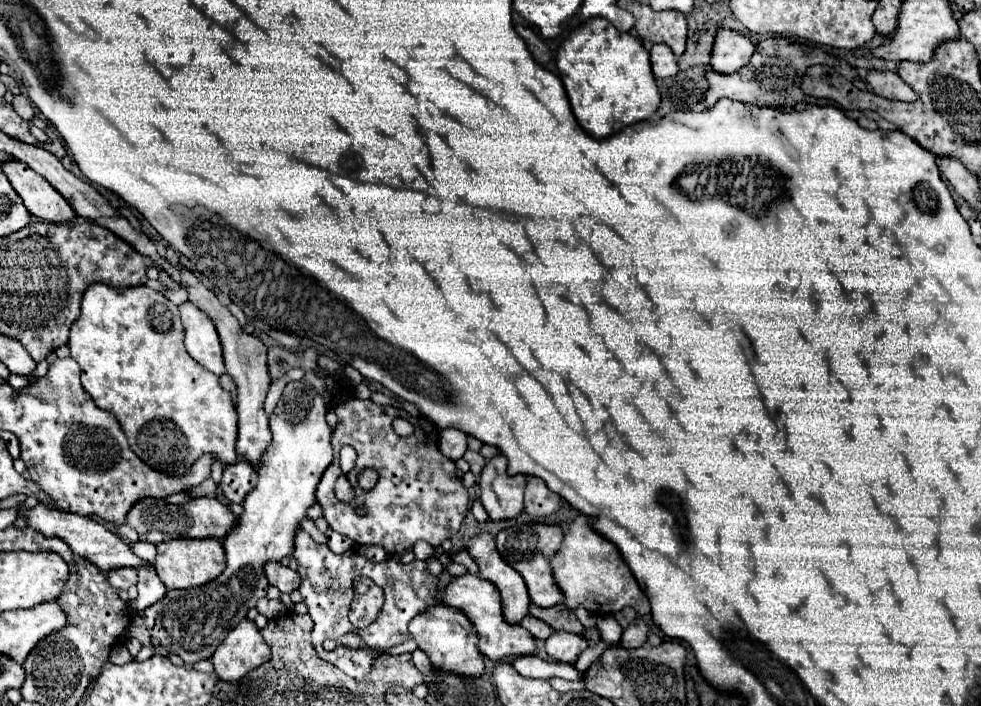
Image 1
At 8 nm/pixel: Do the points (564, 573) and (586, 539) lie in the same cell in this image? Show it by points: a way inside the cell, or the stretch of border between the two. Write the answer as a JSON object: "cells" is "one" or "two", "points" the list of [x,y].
{"cells":"one","points":[[582,562]]}

